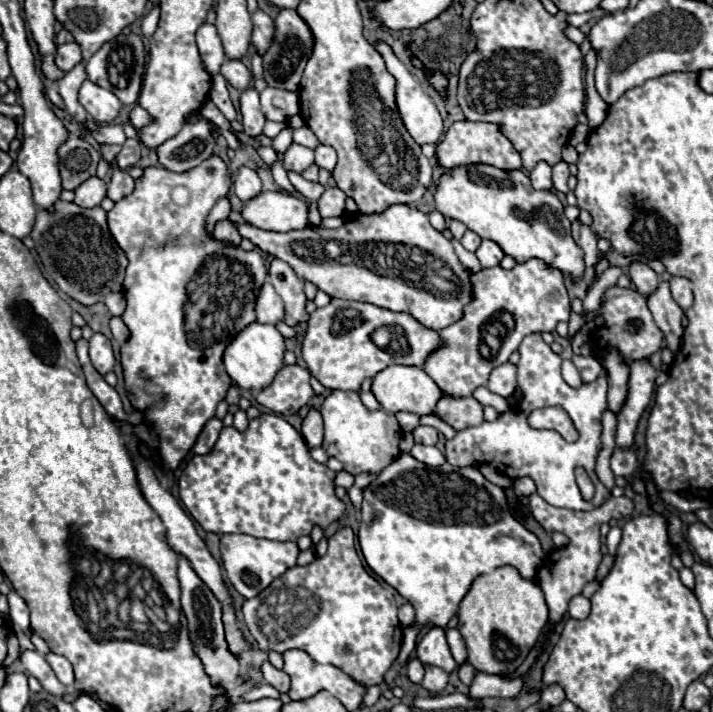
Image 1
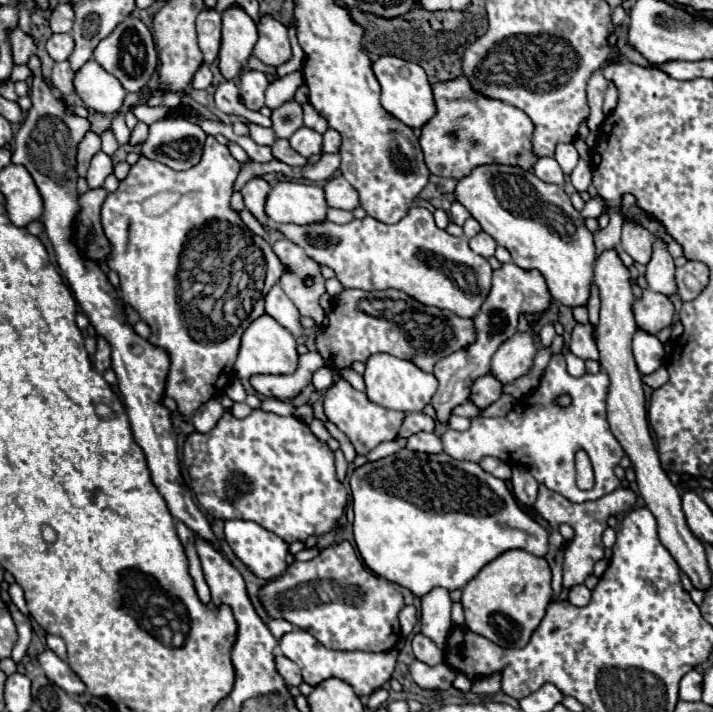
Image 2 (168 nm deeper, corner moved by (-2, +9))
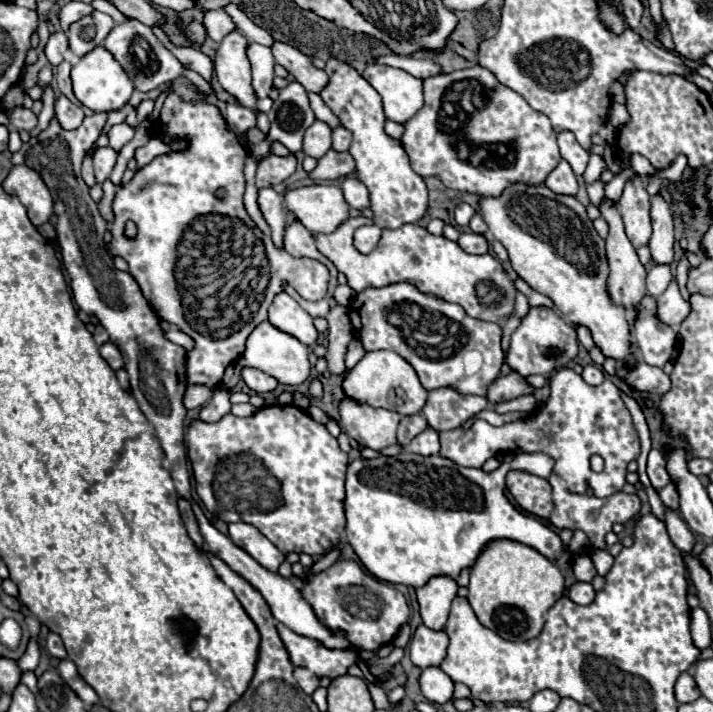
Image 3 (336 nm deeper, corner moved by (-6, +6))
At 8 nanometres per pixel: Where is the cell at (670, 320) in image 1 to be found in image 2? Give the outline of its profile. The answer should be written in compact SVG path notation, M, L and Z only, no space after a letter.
M661 241L653 243L653 257L651 257L651 263L647 265L645 279L649 289L655 293L661 293L665 297L673 297L677 293L675 263L673 263L673 257L667 253L665 243Z

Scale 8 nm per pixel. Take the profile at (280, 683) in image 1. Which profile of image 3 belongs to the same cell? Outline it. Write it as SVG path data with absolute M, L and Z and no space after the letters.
M295 668L295 678L297 678L301 690L307 694L313 694L319 688L319 678L313 672L309 672L307 668Z

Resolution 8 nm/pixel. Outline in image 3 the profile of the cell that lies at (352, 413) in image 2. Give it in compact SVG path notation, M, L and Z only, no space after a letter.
M343 398L339 404L339 424L341 428L361 446L383 450L397 442L397 424L401 416L385 410L361 406L349 398Z

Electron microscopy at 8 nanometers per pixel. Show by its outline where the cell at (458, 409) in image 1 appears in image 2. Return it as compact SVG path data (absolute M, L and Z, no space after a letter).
M485 375L479 377L473 387L471 387L471 397L469 401L477 407L477 409L487 409L491 403L495 403L501 397L501 383L493 377L493 375Z

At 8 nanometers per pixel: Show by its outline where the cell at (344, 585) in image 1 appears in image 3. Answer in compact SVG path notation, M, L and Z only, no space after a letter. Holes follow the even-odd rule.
M337 560L331 568L323 570L309 584L305 584L301 592L325 626L345 630L351 644L363 650L375 652L379 646L389 644L401 624L409 620L405 596L391 584L363 572L361 566L351 560ZM345 608L355 608L355 616L351 616Z

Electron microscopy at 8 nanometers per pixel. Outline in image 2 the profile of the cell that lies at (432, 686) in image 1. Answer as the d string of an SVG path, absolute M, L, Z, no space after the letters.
M415 635L415 639L413 639L413 653L415 653L415 657L419 659L419 661L423 661L423 663L427 663L427 665L437 665L437 663L441 663L445 657L443 657L443 653L435 647L435 643L431 643L431 639L427 639L425 635Z

